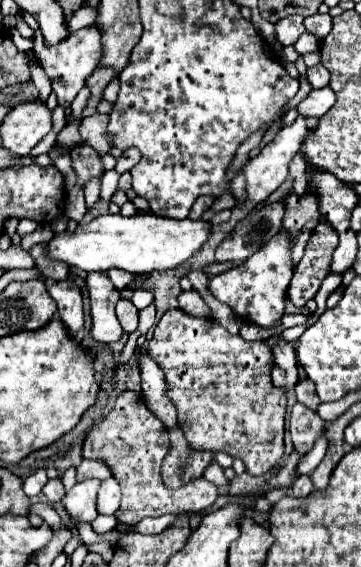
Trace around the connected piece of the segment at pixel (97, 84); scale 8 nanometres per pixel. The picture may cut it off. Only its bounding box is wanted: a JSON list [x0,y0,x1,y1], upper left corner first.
[82,66,116,116]

